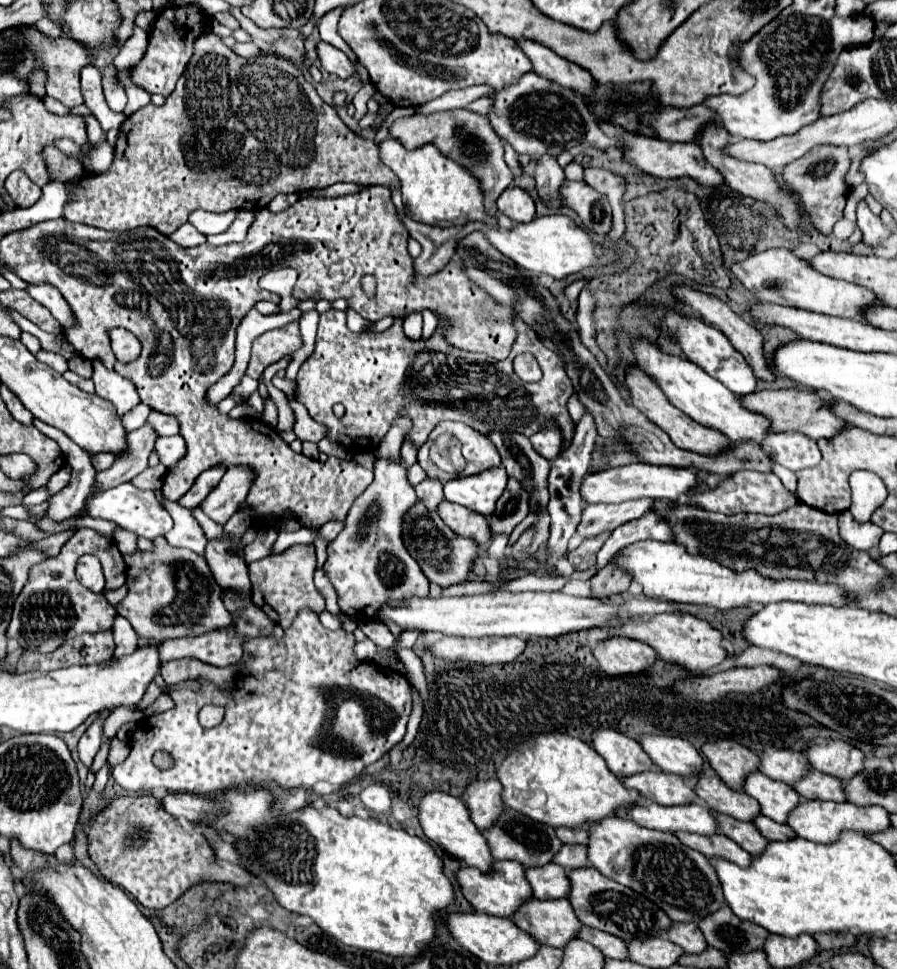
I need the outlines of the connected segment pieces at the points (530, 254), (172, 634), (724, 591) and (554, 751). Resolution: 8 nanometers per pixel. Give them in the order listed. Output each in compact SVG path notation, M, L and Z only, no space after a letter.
M564 214L534 218L528 224L514 224L512 230L500 230L494 226L486 230L486 238L492 246L496 246L498 252L514 260L520 268L534 270L534 272L546 272L552 278L564 278L568 274L574 274L590 266L594 260L596 264L608 264L614 258L612 250L604 250L600 246L596 246L594 250L590 236Z
M166 538L154 540L154 552L136 552L126 556L126 574L134 578L126 598L116 606L118 614L128 618L140 638L168 640L186 634L198 636L210 630L224 630L230 624L230 612L222 602L222 588L214 582L206 560L190 550L168 546Z
M658 540L634 542L622 548L612 558L612 562L618 564L618 568L626 572L632 580L642 584L644 594L648 598L664 598L670 602L710 604L714 608L734 608L744 606L746 602L770 604L780 600L794 600L806 604L832 604L832 606L848 604L844 590L840 590L838 586L820 582L794 582L794 580L774 582L770 578L760 576L756 570L744 570L738 574L726 566L720 566L710 558L688 554L686 548L676 542L658 542Z
M540 734L520 746L498 768L498 780L504 786L502 800L508 808L552 828L588 828L616 816L620 808L628 810L642 802L642 796L636 790L628 790L590 744L568 734Z

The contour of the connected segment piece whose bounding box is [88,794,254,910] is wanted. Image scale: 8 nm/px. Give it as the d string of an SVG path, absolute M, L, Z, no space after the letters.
M150 794L122 796L112 800L88 826L88 854L98 866L100 874L122 886L146 908L164 908L172 904L182 892L200 880L232 882L248 888L254 876L242 866L218 860L206 838L194 828L182 828L178 818L164 812L158 800Z

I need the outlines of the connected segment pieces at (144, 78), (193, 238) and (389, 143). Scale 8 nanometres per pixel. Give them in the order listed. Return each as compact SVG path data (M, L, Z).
M196 2L164 8L162 12L158 12L158 16L154 20L154 28L150 30L148 50L146 50L144 58L128 70L116 70L118 84L122 88L134 84L138 88L144 88L150 94L168 96L174 90L176 80L182 76L186 64L190 62L190 58L194 54L194 42L204 32L204 28L206 28L206 18L204 18L202 8Z
M184 224L182 228L178 228L172 236L170 236L178 246L196 246L206 242L206 236L200 234L192 224Z
M386 138L380 146L380 160L400 178L400 192L410 218L432 226L456 226L468 220L484 220L488 226L496 224L496 218L488 218L482 202L482 186L472 178L470 170L458 166L452 158L446 158L434 144L420 146L418 150L406 150L396 138Z

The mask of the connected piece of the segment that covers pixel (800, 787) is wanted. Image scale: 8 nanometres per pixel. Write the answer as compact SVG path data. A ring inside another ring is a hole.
M810 770L810 774L806 778L802 778L800 782L794 784L794 790L802 796L802 798L810 798L810 800L830 800L830 802L846 802L846 792L844 792L844 782L822 774L818 770Z

